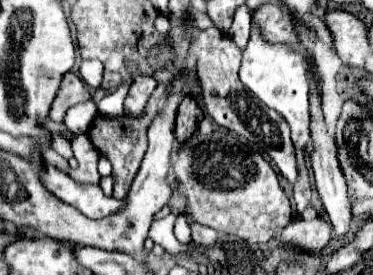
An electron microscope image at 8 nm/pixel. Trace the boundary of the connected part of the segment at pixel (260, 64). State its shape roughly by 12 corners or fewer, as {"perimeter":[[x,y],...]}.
{"perimeter":[[252,25],[240,81],[292,129],[302,213],[310,139],[310,83],[300,53],[264,43]]}

